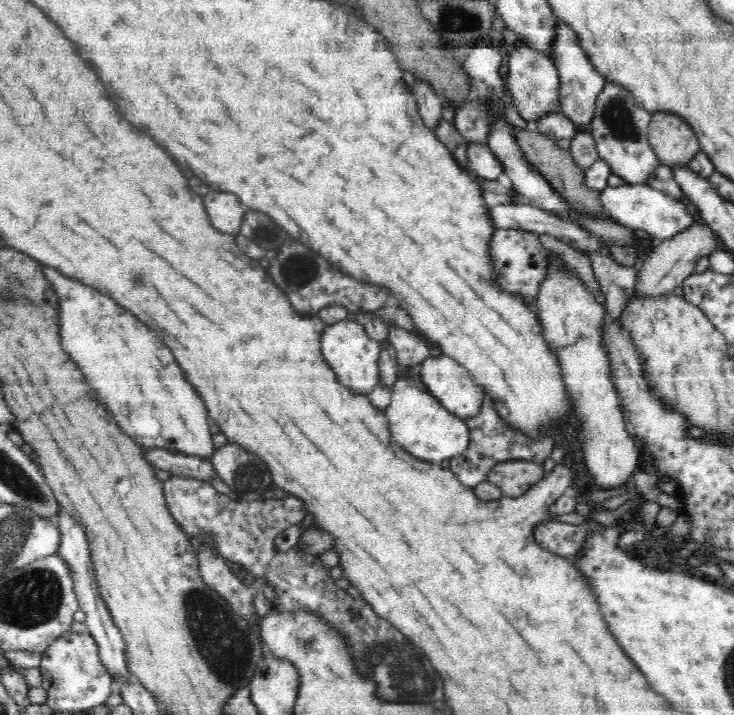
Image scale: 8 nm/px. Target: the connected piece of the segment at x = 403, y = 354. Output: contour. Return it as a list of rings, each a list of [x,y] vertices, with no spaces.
[[[391,322],[386,324],[389,326],[387,340],[395,348],[399,364],[412,367],[429,357],[430,346],[424,344],[417,333],[408,332]]]

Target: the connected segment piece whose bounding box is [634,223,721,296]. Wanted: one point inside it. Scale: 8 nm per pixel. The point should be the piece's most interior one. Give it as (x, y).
(666, 267)

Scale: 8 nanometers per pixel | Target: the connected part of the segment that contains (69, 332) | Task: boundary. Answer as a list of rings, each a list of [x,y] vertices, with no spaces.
[[[43,266],[43,273],[45,274],[45,279],[51,284],[53,292],[55,292],[56,299],[59,303],[59,333],[61,338],[61,343],[63,349],[69,354],[69,357],[77,364],[77,367],[84,374],[84,378],[89,386],[92,386],[92,390],[96,391],[100,402],[102,402],[106,412],[114,414],[116,418],[116,423],[119,428],[122,429],[127,436],[130,436],[134,441],[140,446],[146,449],[163,449],[163,450],[177,450],[178,452],[185,455],[196,455],[203,458],[211,458],[214,451],[212,434],[208,427],[208,414],[204,412],[204,400],[200,400],[200,396],[196,396],[196,390],[184,380],[184,374],[180,372],[180,366],[178,364],[170,364],[170,362],[176,362],[172,360],[172,352],[168,352],[168,348],[158,340],[156,332],[148,330],[138,317],[134,314],[130,314],[126,308],[116,304],[115,300],[112,300],[110,296],[102,294],[102,292],[96,290],[96,288],[90,288],[90,285],[84,286],[82,281],[74,280],[74,278],[66,278],[64,273],[58,272],[57,268],[52,268],[50,266]]]

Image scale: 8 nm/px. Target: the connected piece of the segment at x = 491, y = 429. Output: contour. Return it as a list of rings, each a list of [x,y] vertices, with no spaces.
[[[491,397],[488,400],[484,398],[480,413],[473,418],[466,419],[465,422],[470,432],[470,444],[468,449],[454,457],[456,465],[451,464],[449,470],[462,485],[471,489],[483,481],[487,481],[488,474],[498,463],[510,460],[529,460],[536,464],[543,464],[543,461],[550,457],[554,448],[552,437],[532,440],[512,432],[512,428],[508,428],[508,425],[498,417]]]

